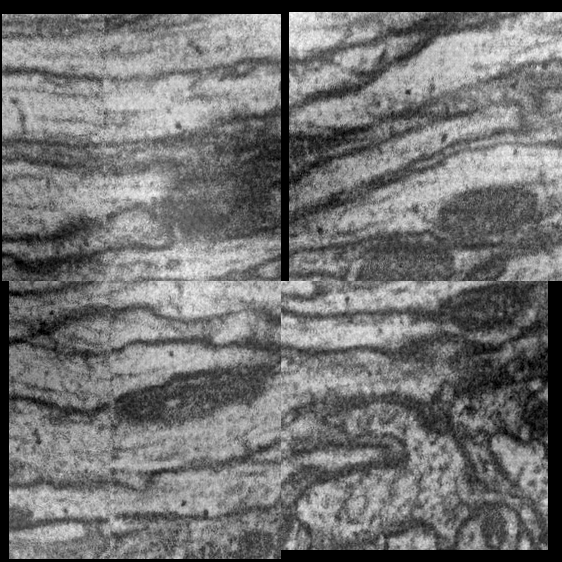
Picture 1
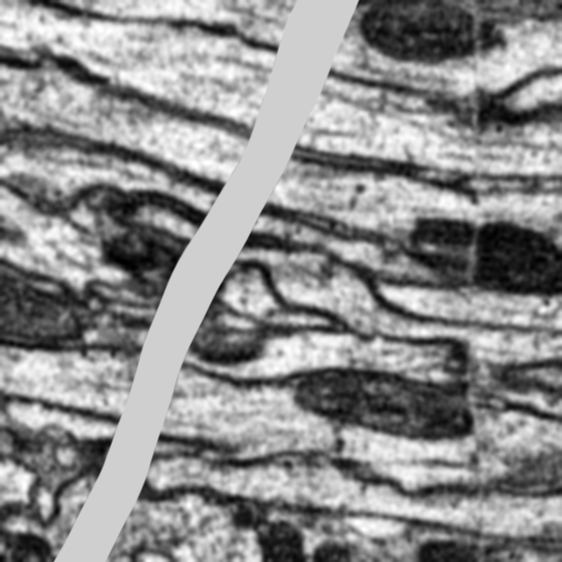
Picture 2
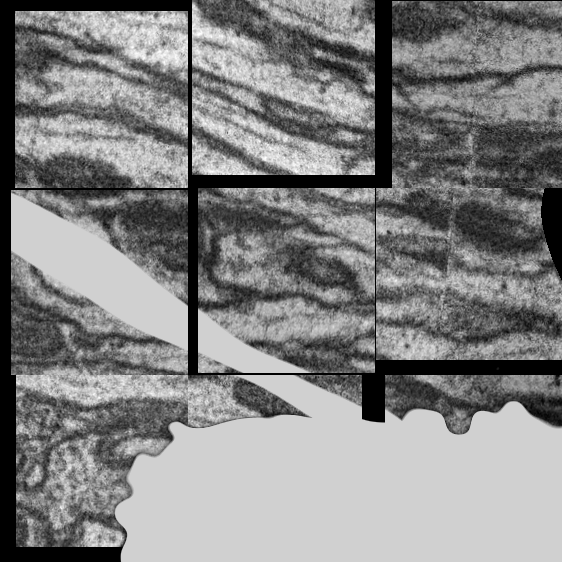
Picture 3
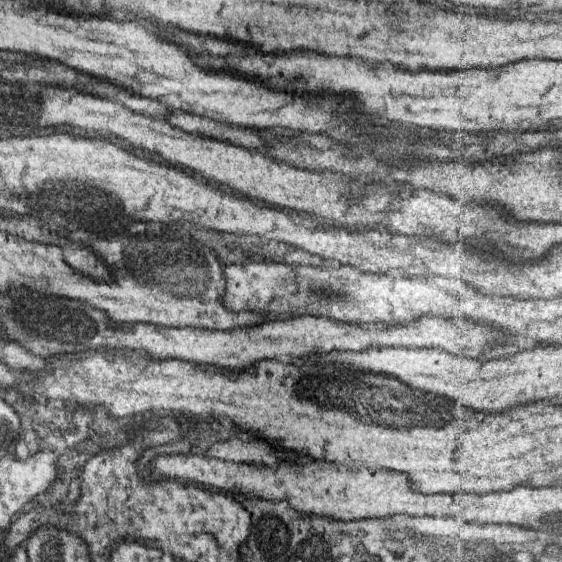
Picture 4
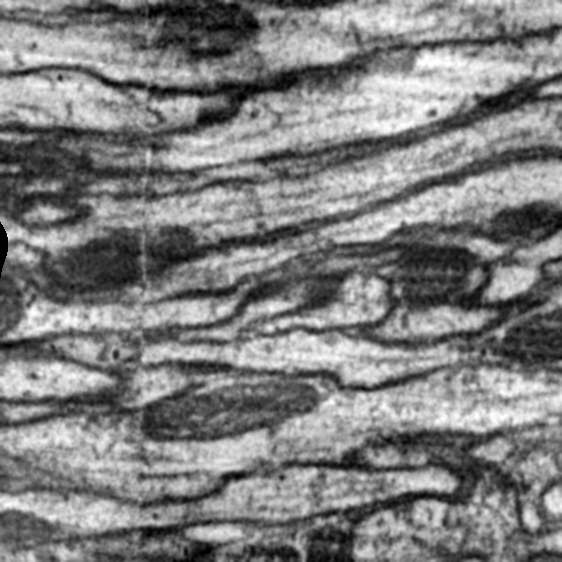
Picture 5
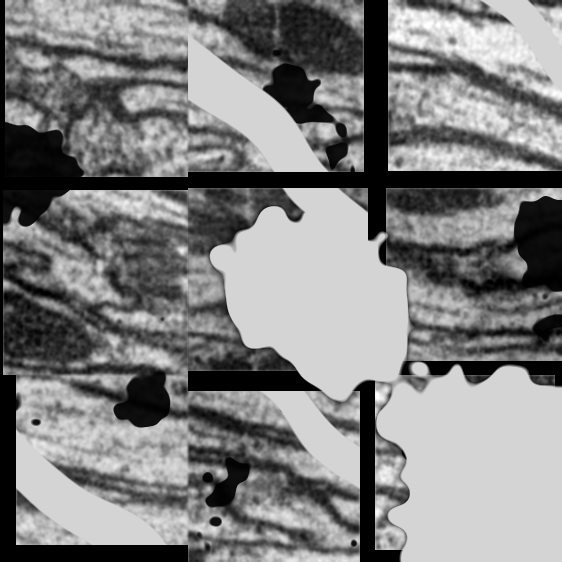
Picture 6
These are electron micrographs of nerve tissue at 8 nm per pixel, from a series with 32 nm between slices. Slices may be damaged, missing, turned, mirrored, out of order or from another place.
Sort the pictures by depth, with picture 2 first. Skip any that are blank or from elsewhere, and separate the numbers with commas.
2, 6, 5, 3, 4, 1

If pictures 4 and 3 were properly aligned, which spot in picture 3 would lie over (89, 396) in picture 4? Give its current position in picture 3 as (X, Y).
(56, 388)

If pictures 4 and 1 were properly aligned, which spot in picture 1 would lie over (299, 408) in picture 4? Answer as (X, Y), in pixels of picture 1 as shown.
(270, 404)

